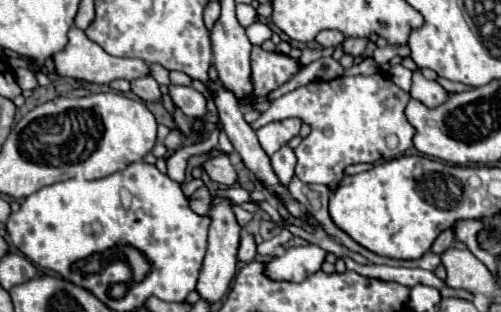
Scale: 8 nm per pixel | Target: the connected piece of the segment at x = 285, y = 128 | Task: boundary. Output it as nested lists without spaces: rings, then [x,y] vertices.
[[[287,118],[287,120],[271,122],[271,124],[263,126],[263,128],[259,128],[257,138],[259,138],[261,148],[267,152],[267,156],[271,156],[281,146],[285,146],[293,136],[297,136],[299,128],[301,128],[299,118]]]

